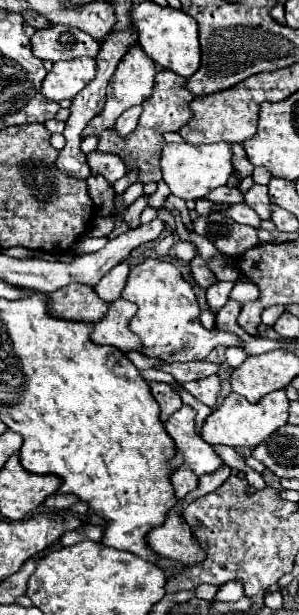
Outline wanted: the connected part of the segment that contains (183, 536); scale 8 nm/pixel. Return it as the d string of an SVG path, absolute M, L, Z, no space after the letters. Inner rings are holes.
M193 491L185 499L177 501L177 505L167 513L165 523L161 527L153 529L147 537L151 543L151 549L155 549L159 555L181 561L189 567L201 563L207 557L207 553L203 553L199 541L195 541L191 527L183 521L183 509L191 501L195 501Z

